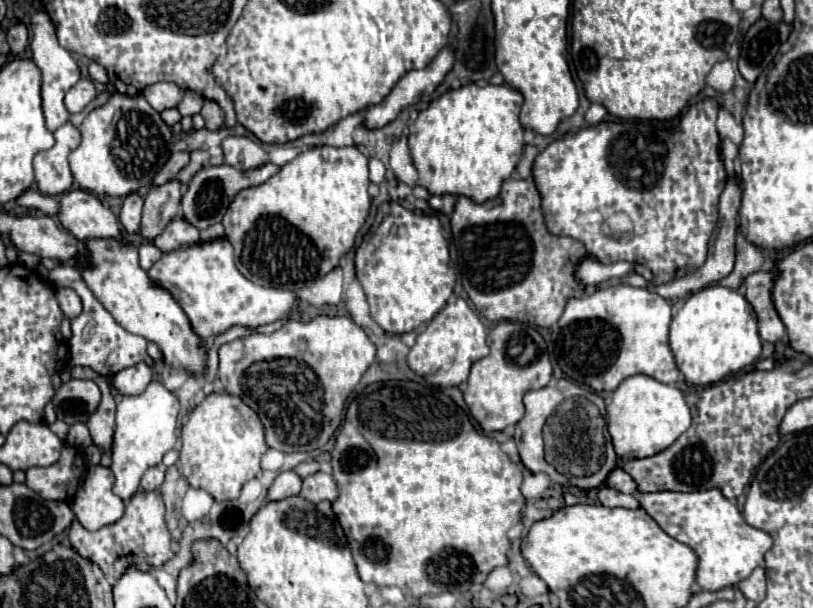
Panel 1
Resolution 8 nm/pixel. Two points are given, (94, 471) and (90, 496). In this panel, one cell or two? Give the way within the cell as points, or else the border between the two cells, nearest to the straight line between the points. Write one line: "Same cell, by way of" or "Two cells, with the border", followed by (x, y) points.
Same cell, by way of (100, 486)

